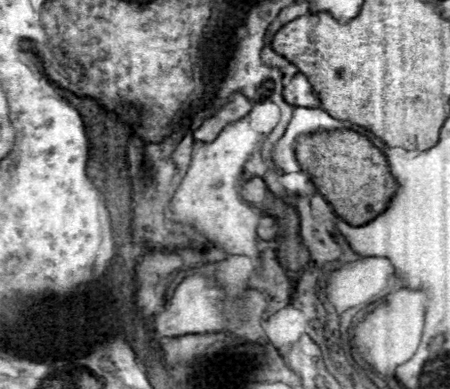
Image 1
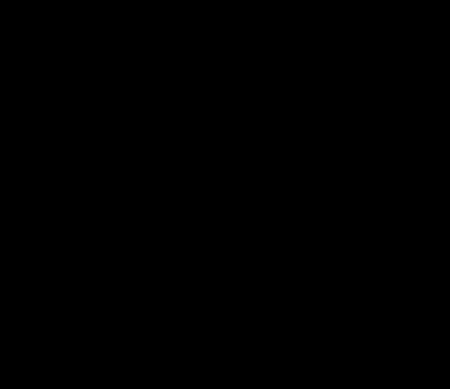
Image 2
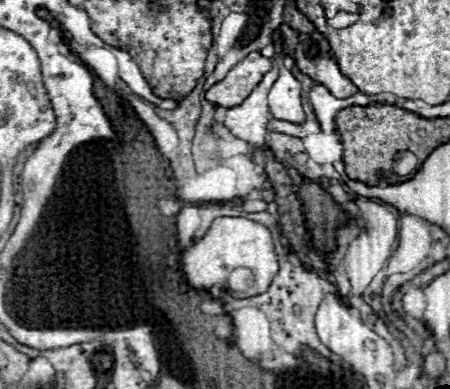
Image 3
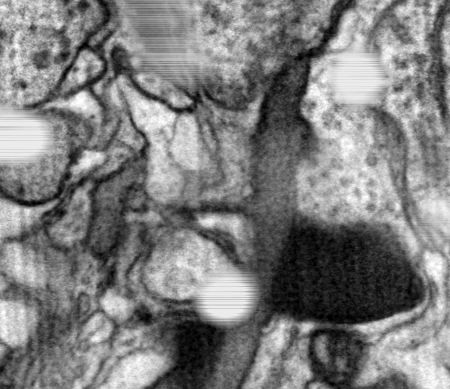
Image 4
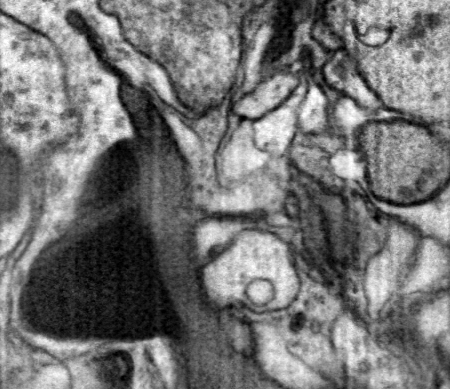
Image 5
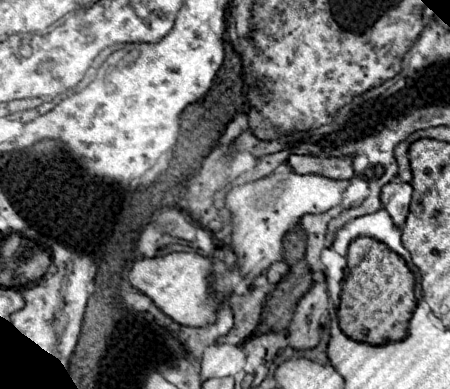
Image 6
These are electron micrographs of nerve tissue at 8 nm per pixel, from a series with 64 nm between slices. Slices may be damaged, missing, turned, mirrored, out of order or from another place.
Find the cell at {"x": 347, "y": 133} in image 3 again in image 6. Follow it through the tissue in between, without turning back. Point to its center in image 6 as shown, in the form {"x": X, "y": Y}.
{"x": 379, "y": 299}

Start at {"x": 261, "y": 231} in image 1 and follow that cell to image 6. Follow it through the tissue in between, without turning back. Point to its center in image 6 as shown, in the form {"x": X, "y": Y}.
{"x": 277, "y": 273}

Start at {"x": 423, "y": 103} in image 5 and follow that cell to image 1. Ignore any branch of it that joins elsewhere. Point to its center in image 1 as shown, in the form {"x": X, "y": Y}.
{"x": 394, "y": 69}

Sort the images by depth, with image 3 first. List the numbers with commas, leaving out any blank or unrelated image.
3, 5, 4, 6, 1

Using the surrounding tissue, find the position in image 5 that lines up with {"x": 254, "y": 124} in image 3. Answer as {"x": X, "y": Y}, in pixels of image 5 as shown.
{"x": 280, "y": 137}

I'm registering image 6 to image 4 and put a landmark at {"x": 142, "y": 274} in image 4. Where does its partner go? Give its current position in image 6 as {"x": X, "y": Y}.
{"x": 221, "y": 323}

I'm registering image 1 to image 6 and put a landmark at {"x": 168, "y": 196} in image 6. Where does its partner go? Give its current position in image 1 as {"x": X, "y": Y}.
{"x": 134, "y": 247}

